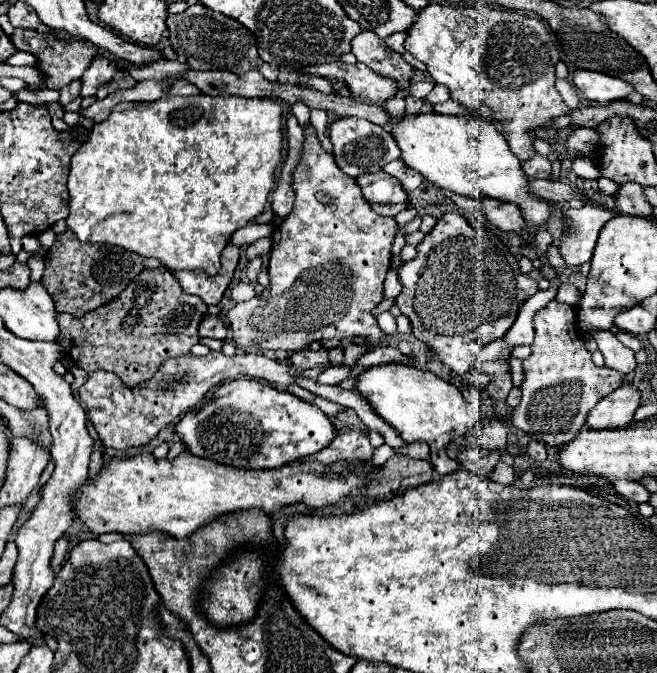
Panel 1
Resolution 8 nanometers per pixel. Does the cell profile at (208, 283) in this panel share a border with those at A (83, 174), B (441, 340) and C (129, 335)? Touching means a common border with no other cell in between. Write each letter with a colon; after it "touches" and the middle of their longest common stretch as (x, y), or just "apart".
A: touches (204, 270)
B: apart
C: touches (188, 292)

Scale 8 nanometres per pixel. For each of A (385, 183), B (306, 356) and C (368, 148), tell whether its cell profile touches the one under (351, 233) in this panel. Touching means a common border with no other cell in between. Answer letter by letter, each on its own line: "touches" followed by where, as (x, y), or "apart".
A: touches (361, 192)
B: touches (299, 351)
C: touches (341, 168)

